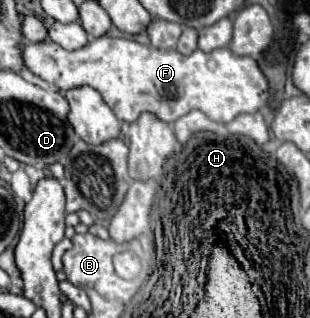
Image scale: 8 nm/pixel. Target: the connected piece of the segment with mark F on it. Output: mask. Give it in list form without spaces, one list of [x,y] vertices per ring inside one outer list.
[[[101,36],[87,46],[79,50],[63,50],[59,44],[51,40],[43,42],[27,42],[21,48],[21,58],[25,66],[39,76],[41,80],[57,86],[59,90],[69,90],[75,86],[89,84],[93,86],[105,100],[105,104],[115,112],[119,120],[133,122],[141,112],[155,112],[161,120],[165,122],[175,122],[179,116],[191,112],[191,110],[201,110],[205,112],[211,120],[215,122],[229,122],[239,114],[249,114],[265,108],[269,90],[267,90],[267,80],[261,74],[257,62],[249,56],[235,56],[229,48],[219,48],[209,54],[195,50],[191,56],[183,56],[177,50],[157,50],[143,46],[135,40],[129,38],[111,38],[111,36]]]

